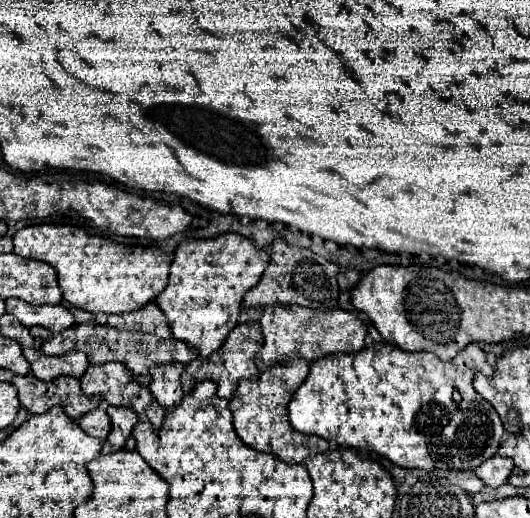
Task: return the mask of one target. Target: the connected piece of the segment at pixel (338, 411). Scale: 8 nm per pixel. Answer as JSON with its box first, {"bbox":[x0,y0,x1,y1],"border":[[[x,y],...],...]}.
{"bbox":[288,342,502,470],"border":[[[386,342],[374,343],[370,347],[365,347],[362,352],[356,354],[334,354],[334,356],[326,356],[322,360],[316,360],[310,364],[310,374],[306,378],[306,382],[296,390],[290,406],[288,406],[288,418],[292,414],[292,426],[294,430],[302,432],[302,434],[314,434],[326,440],[334,440],[338,446],[348,446],[348,448],[356,448],[356,450],[370,450],[376,452],[384,458],[388,458],[390,462],[394,462],[396,466],[402,468],[422,468],[422,470],[476,470],[484,460],[496,456],[498,446],[502,442],[502,422],[496,414],[496,410],[484,400],[480,398],[480,394],[472,388],[472,380],[476,376],[476,372],[494,372],[494,368],[486,362],[486,354],[478,344],[470,344],[466,346],[454,360],[450,362],[442,362],[440,358],[436,358],[434,354],[428,352],[404,352],[398,346],[392,346]]]}

